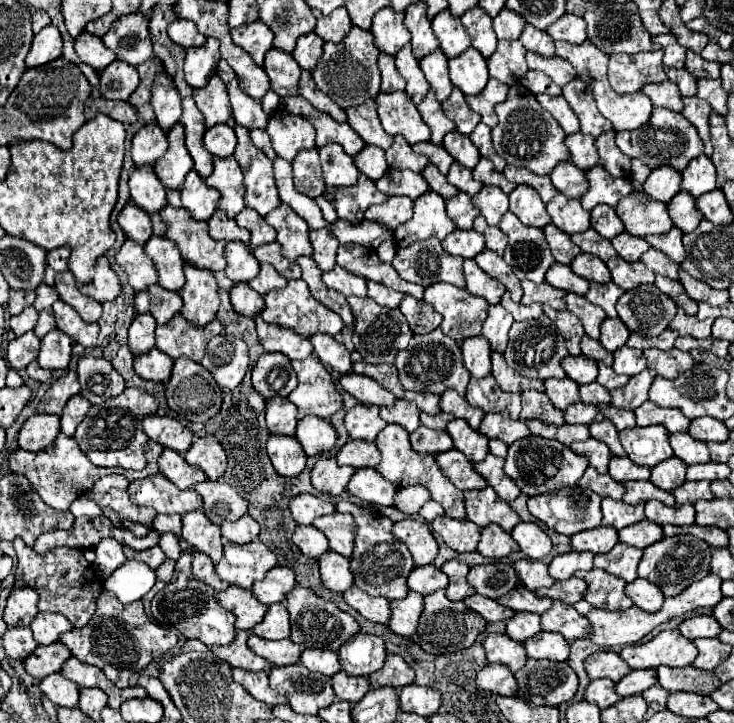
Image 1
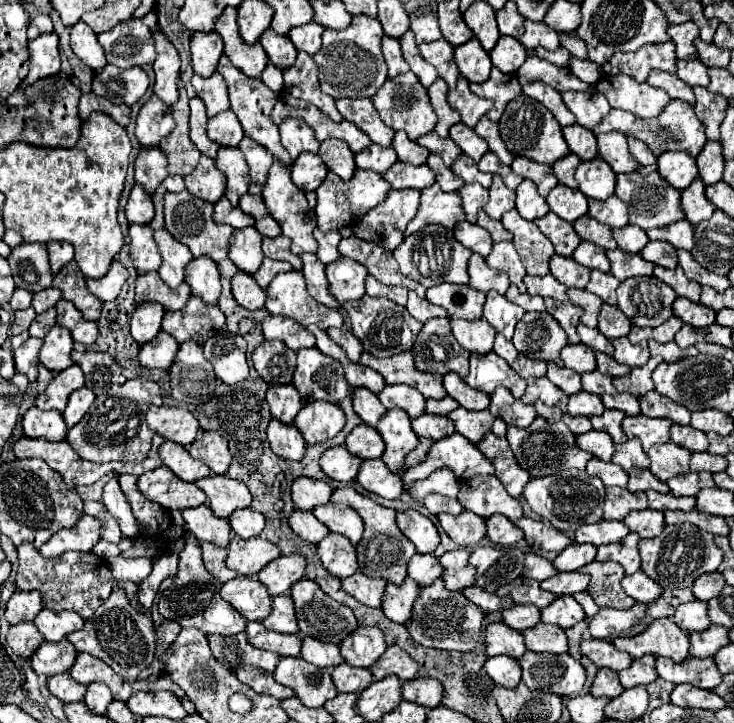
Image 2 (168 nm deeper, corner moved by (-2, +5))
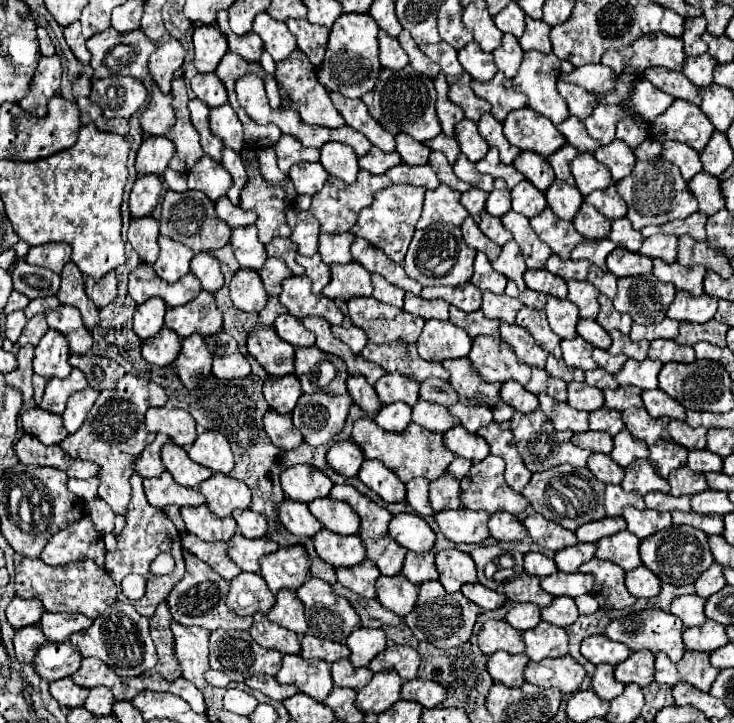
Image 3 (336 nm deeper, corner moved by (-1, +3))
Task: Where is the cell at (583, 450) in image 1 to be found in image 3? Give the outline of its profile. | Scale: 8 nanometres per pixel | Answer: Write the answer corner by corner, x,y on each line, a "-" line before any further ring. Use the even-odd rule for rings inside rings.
587,431
587,433
575,433
571,443
575,443
581,449
589,449
593,453
605,453
609,455
613,449
613,439
607,433
597,433
597,431

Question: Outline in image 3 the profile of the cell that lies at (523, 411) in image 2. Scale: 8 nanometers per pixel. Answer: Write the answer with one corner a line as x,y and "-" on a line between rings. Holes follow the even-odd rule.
507,381
501,385
501,401
509,407
513,407
515,411
521,411
523,415
533,413
539,407
537,395
531,395
523,385
515,383
515,381

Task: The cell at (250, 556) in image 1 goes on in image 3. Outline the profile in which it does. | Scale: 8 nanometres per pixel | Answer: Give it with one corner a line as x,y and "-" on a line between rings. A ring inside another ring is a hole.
235,535
231,537
231,541
227,543
227,555
235,561
235,565
241,571
249,571
249,573
259,573
259,559
263,555
275,553
279,549
277,543
273,543
271,539
247,539
243,535

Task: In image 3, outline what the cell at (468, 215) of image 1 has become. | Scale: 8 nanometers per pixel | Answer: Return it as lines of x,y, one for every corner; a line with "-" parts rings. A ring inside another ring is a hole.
471,187
469,191
465,191
461,195
461,203
463,207
469,211
469,215
477,221
479,213
485,209
485,199
487,199
487,191
479,189
479,187

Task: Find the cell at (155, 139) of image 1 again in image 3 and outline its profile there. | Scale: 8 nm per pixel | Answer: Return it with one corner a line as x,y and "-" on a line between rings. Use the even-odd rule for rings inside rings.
155,85
151,91
151,101
147,109
139,117
143,137
151,135
165,135
169,127
175,125
175,113
171,107
171,95
161,95
159,87

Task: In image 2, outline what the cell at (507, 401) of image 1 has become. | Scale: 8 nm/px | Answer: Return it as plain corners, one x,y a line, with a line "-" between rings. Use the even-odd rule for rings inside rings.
490,351
486,355
472,353
470,373
464,377
464,381
470,387
480,389
484,393
492,393
498,385
504,385
506,389
510,389
514,393
516,399
520,399
526,389
526,381
494,351

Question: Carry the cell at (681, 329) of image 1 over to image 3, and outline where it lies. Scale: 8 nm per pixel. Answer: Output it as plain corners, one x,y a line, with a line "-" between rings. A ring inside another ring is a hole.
677,291
673,303
667,309
667,317
675,321
691,321
691,323
707,323
713,319
717,311
717,299
711,299
709,295
687,295
683,291

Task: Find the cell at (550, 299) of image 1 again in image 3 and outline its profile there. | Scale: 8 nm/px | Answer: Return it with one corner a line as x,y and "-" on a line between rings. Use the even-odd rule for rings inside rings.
535,269
525,271
525,283
527,283
529,289
539,291
539,293
555,295
557,299
567,297
567,283
561,277
549,273
545,269
541,269
541,271
535,271

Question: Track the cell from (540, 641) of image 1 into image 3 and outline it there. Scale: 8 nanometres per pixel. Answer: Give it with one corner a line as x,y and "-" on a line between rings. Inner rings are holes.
541,621
535,629
523,631
525,655
531,661
567,655
567,633
563,627

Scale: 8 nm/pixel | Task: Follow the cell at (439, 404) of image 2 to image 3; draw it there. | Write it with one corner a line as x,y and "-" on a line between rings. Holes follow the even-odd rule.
441,379
423,381
419,393
427,403
437,403
437,405
443,405
443,407
451,407
459,401
453,387
445,381
441,381

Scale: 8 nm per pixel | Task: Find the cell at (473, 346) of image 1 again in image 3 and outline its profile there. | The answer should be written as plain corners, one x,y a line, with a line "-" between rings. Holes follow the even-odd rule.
451,307
449,309
449,321
453,325
465,329
471,339
475,339
479,335
491,335
491,337
499,339
499,321
487,319
481,309
475,313
463,313
457,307

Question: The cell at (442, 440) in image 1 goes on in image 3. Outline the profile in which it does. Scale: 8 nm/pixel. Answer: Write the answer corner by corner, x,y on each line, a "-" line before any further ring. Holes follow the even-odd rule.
423,399
417,401
417,405
413,407
413,421
417,425
421,425
427,431
437,431
437,433
445,433
451,427
459,425
459,419
455,419
445,407
439,405
431,405

